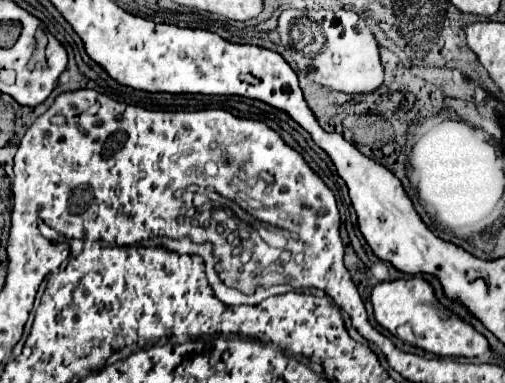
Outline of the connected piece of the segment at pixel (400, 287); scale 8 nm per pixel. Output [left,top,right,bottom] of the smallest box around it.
[371,278,489,358]

